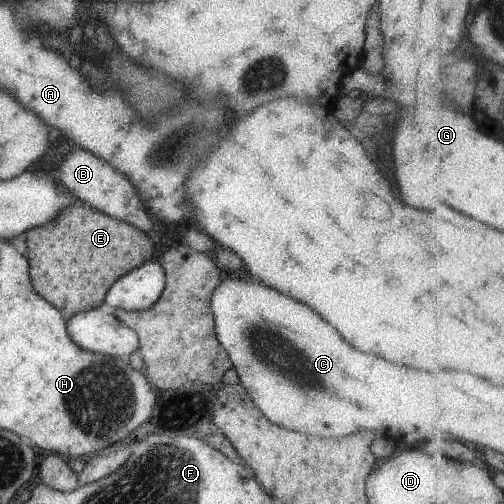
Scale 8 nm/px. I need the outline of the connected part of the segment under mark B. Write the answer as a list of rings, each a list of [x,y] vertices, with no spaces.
[[[75,150],[75,152],[67,154],[67,158],[59,164],[54,176],[57,176],[55,180],[67,188],[73,196],[77,196],[79,200],[87,202],[89,206],[101,210],[103,214],[109,214],[127,224],[133,224],[143,233],[151,230],[151,218],[145,212],[143,200],[137,196],[131,180],[127,180],[119,170],[115,170],[115,166],[111,166],[103,158],[99,158],[87,150]]]

